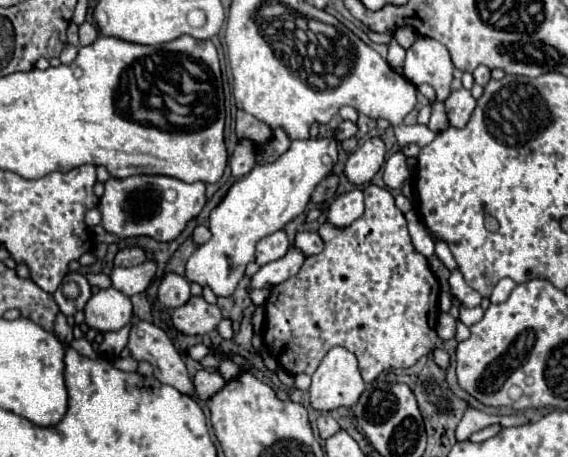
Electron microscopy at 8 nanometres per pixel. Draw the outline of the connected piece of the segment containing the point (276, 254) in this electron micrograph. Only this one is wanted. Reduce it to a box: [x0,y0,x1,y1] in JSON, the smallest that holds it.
[257,231,289,265]

